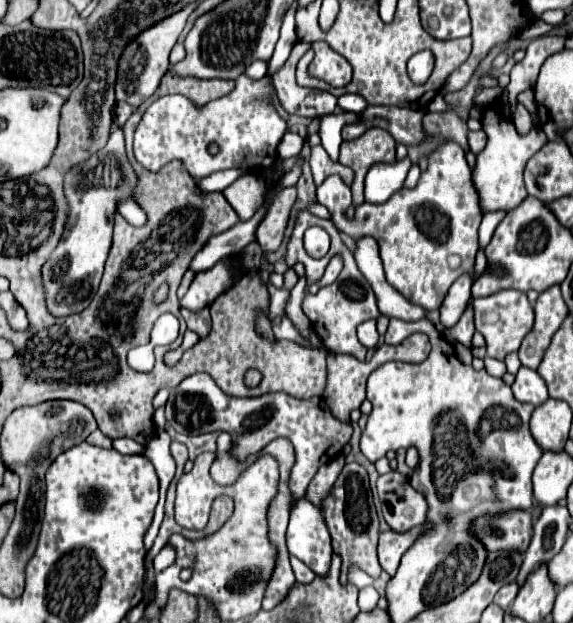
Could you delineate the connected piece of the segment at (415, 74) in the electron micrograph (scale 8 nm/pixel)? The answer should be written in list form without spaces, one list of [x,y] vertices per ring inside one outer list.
[[[430,50],[418,52],[408,60],[408,74],[416,84],[424,84],[434,68],[434,56]]]

